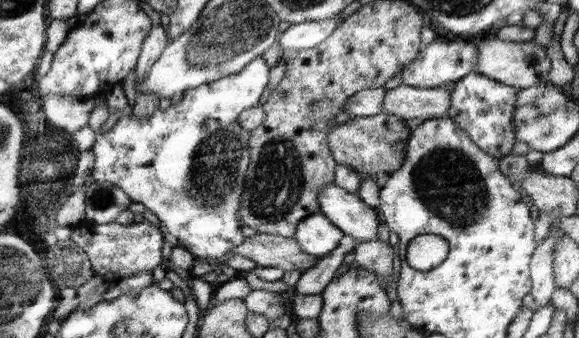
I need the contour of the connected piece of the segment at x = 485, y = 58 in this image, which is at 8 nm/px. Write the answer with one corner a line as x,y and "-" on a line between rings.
493,35
491,40
479,42
479,66
477,72
487,75
499,82
514,86
516,89
525,89
545,83
551,70
551,58
547,52
532,40
529,42
505,42

